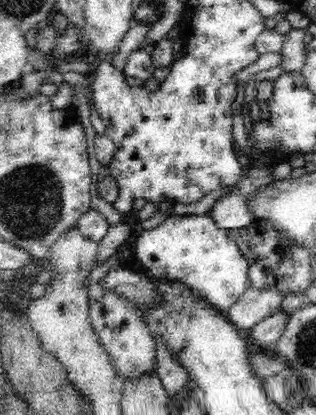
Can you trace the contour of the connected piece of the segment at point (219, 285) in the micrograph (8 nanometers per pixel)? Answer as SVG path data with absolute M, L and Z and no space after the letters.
M208 215L168 217L154 229L146 229L138 235L134 253L142 267L150 267L150 275L158 273L168 280L178 280L203 294L204 300L222 311L238 301L248 289L248 260L240 252L234 235L216 226Z

